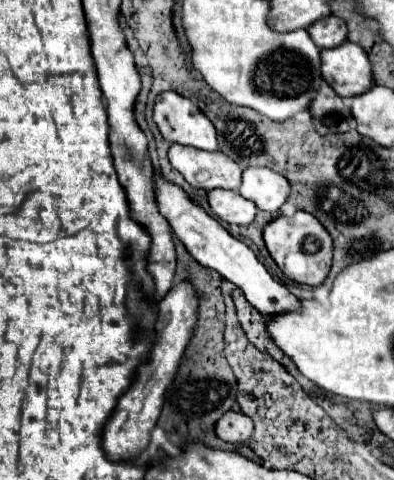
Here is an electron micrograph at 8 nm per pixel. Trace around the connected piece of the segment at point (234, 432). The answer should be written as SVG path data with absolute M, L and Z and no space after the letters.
M227 411L215 423L215 433L227 443L247 443L249 435L253 433L253 421L247 415Z

